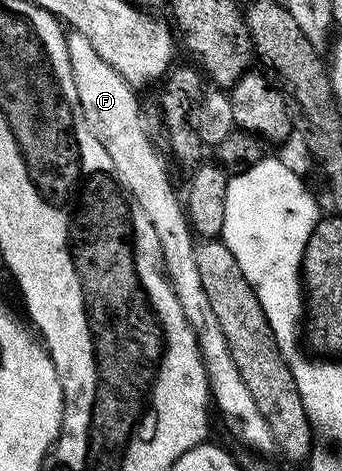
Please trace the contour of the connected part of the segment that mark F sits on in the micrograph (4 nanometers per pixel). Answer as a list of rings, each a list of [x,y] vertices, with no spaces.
[[[70,32],[67,36],[70,67],[73,69],[74,84],[85,123],[93,137],[97,138],[109,154],[119,183],[134,197],[149,221],[153,224],[161,245],[164,271],[167,272],[171,285],[177,293],[182,312],[189,321],[198,338],[199,351],[206,365],[207,379],[210,381],[212,402],[217,411],[221,411],[237,433],[242,443],[257,450],[261,455],[276,452],[275,438],[269,429],[265,417],[254,404],[248,386],[241,380],[240,371],[229,353],[228,342],[210,308],[209,297],[201,287],[201,276],[198,274],[195,257],[195,237],[189,224],[182,200],[175,193],[164,161],[153,147],[143,125],[139,103],[134,88],[101,59],[83,35]]]

